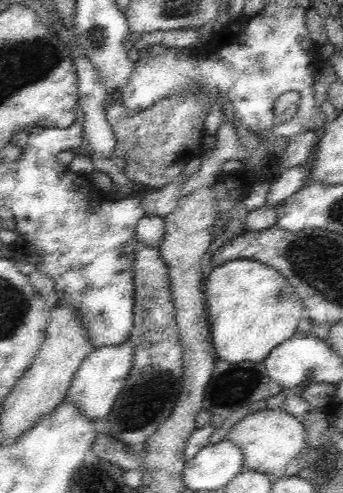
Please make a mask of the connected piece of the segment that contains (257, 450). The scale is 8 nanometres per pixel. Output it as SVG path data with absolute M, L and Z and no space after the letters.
M254 408L253 412L246 414L236 422L226 436L238 445L244 453L244 467L248 471L260 472L267 476L271 473L281 473L306 447L307 440L304 435L302 420L286 412L284 408Z

